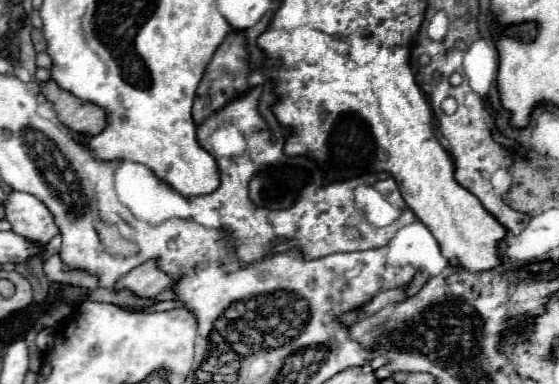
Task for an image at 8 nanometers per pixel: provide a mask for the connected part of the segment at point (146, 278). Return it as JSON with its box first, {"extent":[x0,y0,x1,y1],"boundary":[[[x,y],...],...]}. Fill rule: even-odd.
{"extent":[115,261,173,297],"boundary":[[[147,261],[139,267],[135,267],[133,271],[129,271],[127,275],[123,275],[115,289],[131,289],[133,293],[141,295],[141,297],[157,297],[163,289],[173,285],[173,277],[161,273],[161,269],[157,269],[157,261]]]}

